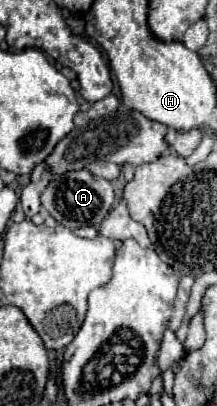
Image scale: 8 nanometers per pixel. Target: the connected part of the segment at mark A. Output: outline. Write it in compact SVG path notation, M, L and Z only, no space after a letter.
M88 170L78 172L66 172L56 176L42 194L42 206L56 218L56 222L64 224L66 228L82 228L82 226L94 226L98 228L104 216L110 212L110 206L114 202L114 188L108 180L98 178L90 174Z

